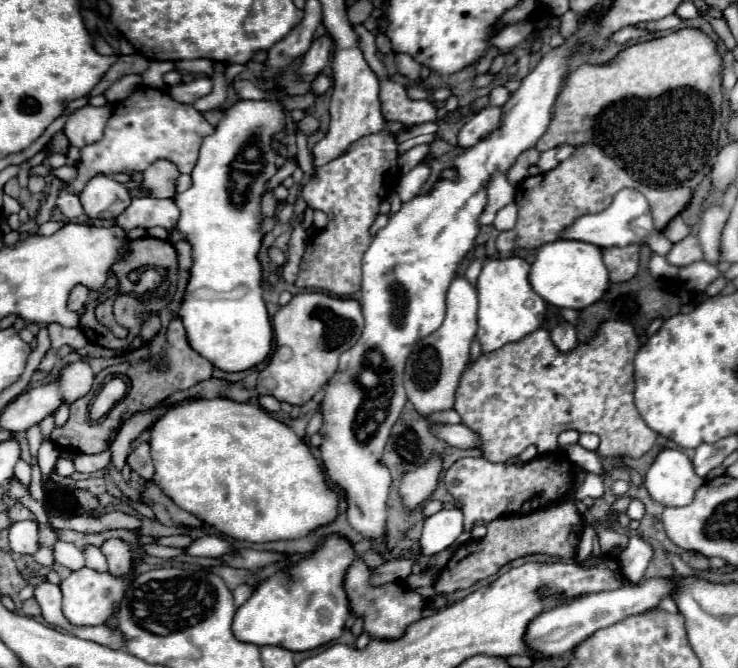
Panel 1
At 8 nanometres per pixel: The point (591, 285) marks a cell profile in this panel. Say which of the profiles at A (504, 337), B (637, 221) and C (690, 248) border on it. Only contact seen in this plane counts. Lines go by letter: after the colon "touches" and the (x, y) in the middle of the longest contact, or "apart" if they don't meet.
A: touches (533, 288)
B: touches (581, 241)
C: apart

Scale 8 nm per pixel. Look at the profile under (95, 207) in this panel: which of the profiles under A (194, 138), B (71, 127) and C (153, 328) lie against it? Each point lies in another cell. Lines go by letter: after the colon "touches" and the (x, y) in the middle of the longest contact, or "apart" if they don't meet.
A: touches (91, 179)
B: apart
C: apart

